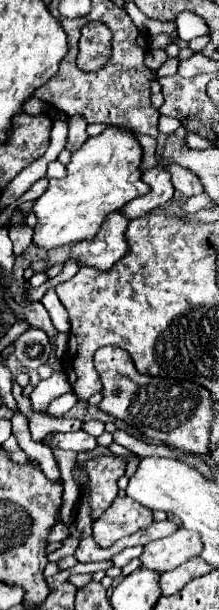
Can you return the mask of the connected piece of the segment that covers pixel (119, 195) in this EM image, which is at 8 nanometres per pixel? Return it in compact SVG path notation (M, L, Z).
M110 126L100 136L88 138L86 144L78 152L72 154L72 160L66 166L68 176L66 178L50 178L46 192L36 200L36 204L32 208L38 218L38 224L34 228L34 242L42 248L56 248L62 244L94 238L100 232L108 214L120 210L124 204L128 204L130 200L134 200L138 196L144 196L150 190L150 186L146 186L142 182L140 164L142 164L142 148L132 132Z

